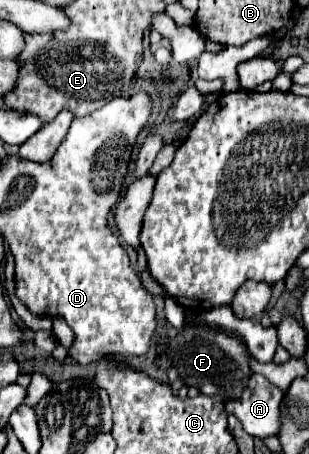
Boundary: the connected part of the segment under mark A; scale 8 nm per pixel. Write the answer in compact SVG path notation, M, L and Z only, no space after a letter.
M254 374L240 398L226 400L226 412L234 414L250 436L276 436L280 426L280 402L284 392L264 376Z

